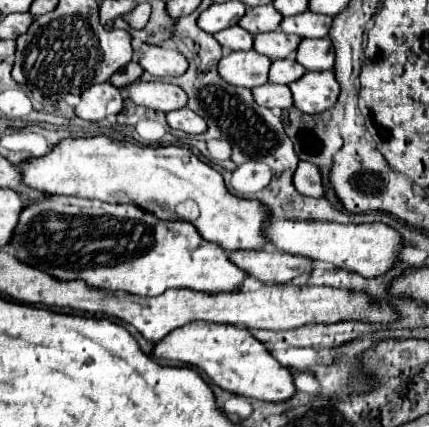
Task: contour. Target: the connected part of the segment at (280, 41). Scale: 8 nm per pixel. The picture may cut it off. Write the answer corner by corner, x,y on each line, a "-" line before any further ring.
271,31
271,33
259,33
255,35
255,51
261,55
267,55
271,61
291,57
301,43
301,37
287,35
283,31

